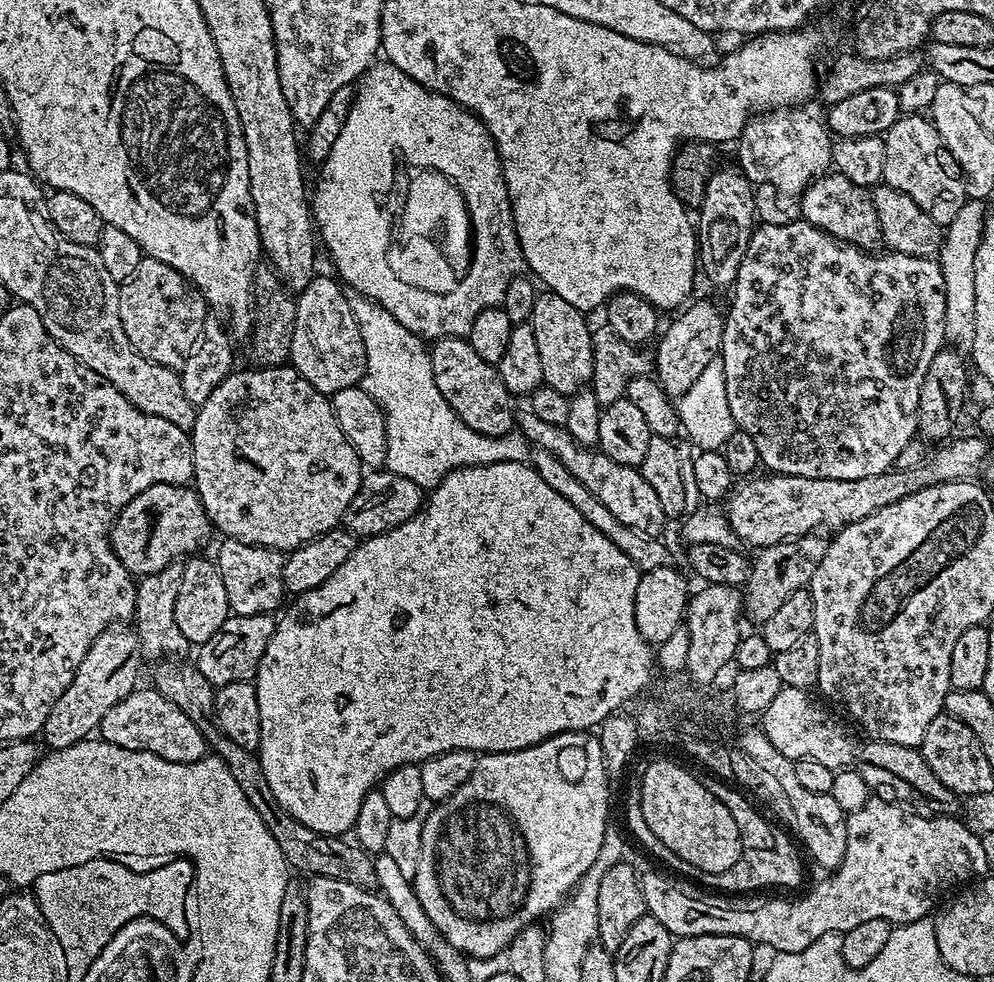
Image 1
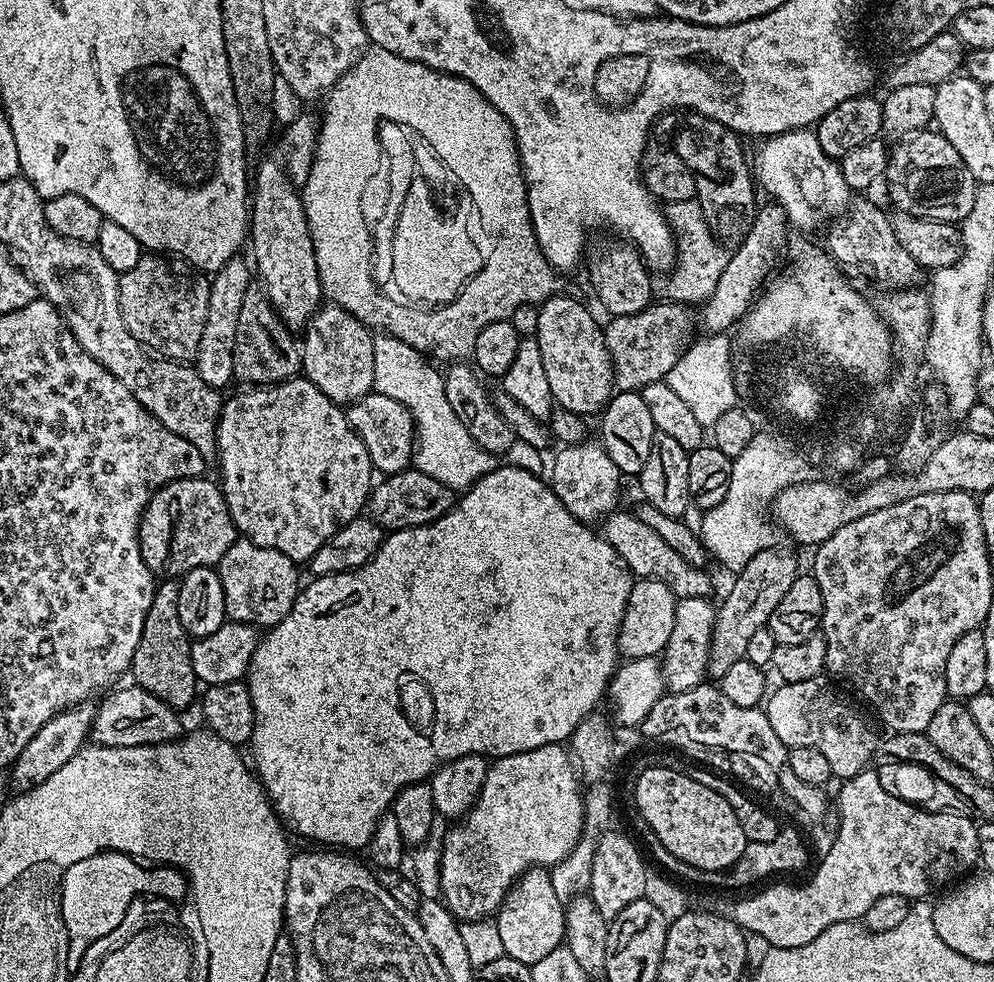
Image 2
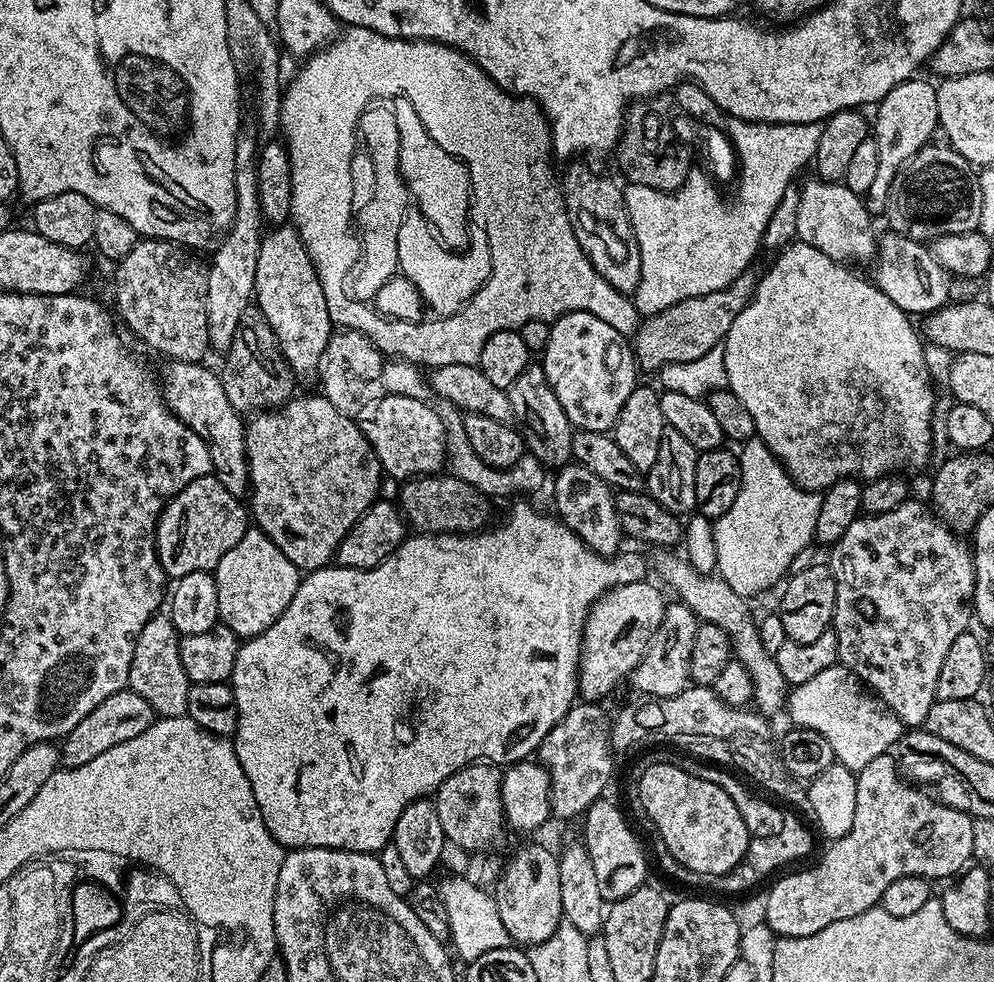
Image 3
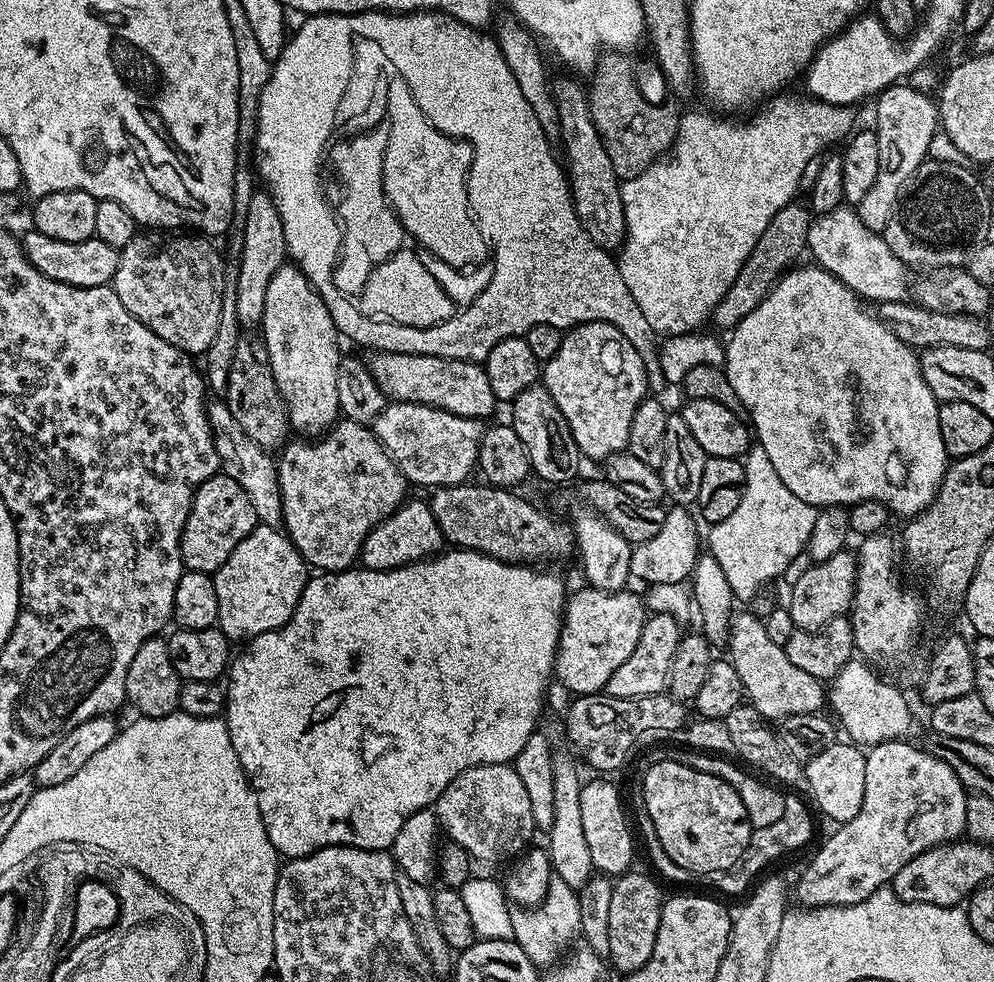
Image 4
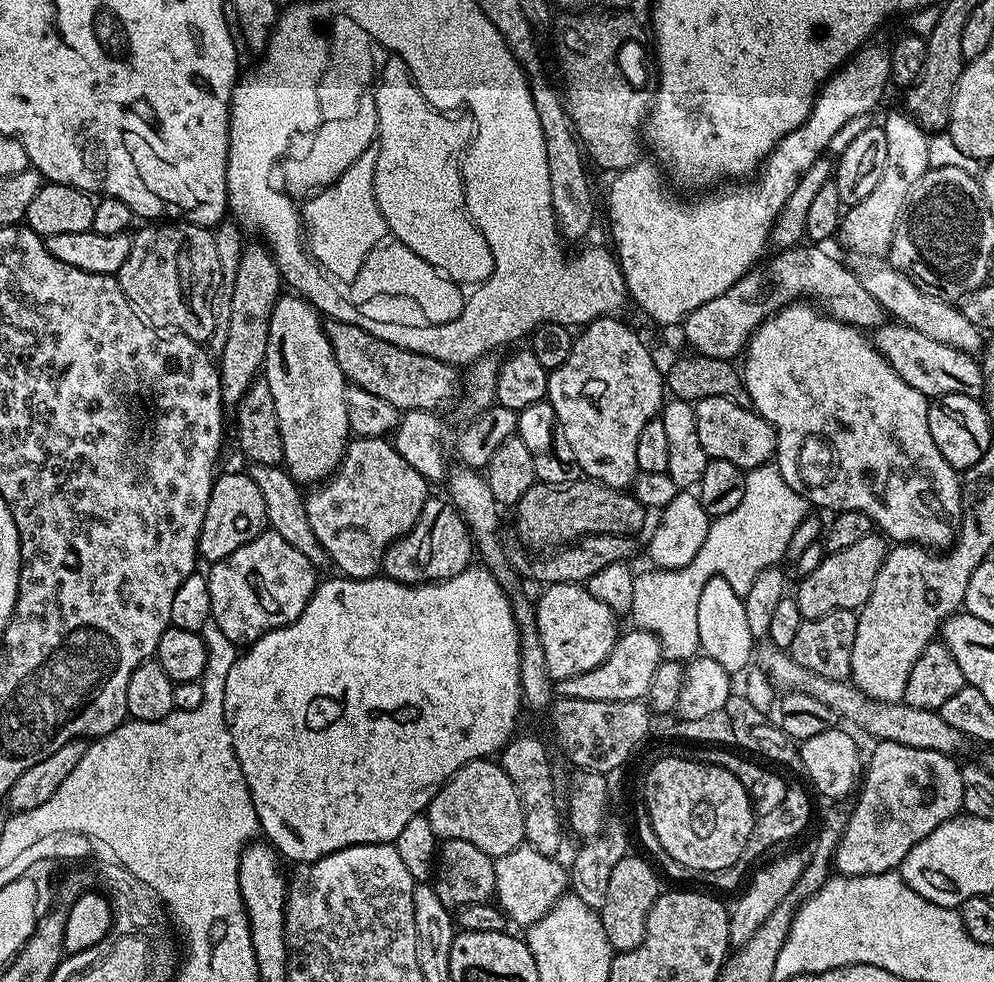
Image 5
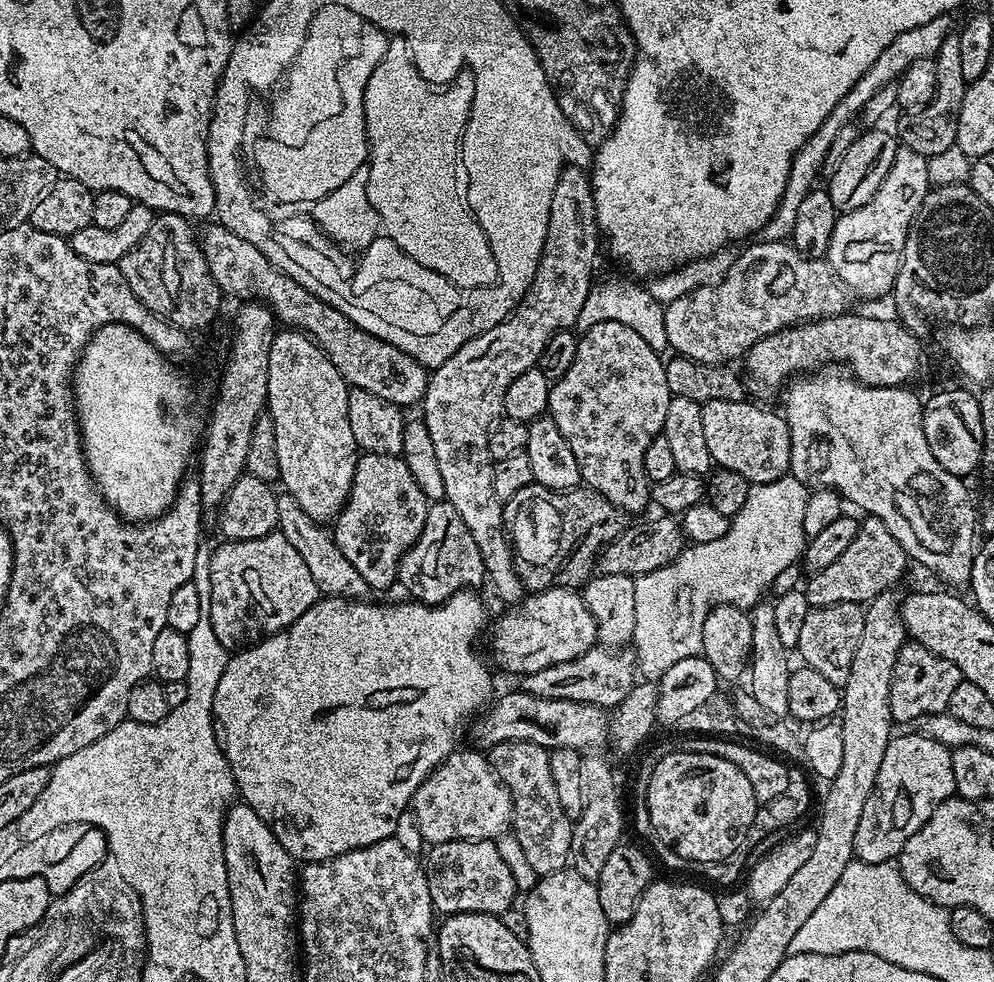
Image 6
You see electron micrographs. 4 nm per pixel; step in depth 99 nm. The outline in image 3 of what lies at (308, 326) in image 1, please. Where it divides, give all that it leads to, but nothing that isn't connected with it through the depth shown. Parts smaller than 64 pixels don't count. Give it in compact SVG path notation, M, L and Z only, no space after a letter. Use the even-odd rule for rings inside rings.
M349 328L333 331L326 342L326 350L322 350L318 373L319 391L331 404L338 406L342 414L359 417L360 411L370 406L370 402L378 402L386 395L382 382L385 363L385 356L373 346L370 338Z

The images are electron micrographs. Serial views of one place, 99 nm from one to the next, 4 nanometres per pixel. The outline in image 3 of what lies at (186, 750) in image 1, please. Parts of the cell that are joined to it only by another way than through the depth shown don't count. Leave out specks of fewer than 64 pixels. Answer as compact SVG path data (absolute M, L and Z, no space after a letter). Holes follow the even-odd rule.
M131 690L110 694L110 698L106 698L106 702L98 702L98 706L94 706L94 710L90 710L90 714L86 714L86 718L82 718L82 722L78 722L78 726L74 726L74 730L70 730L70 734L60 748L63 767L86 766L86 762L98 758L98 754L106 754L106 750L110 750L110 746L118 746L130 738L138 738L138 734L142 734L142 730L146 730L152 725L153 719L154 713L150 702L146 702L146 698L142 698L142 694Z

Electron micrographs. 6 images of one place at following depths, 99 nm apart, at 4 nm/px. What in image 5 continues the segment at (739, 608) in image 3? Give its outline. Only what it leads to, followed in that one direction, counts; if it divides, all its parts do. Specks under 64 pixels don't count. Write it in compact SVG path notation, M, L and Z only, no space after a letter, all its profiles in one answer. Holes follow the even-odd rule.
M764 646L764 649L759 649L758 664L777 689L784 692L805 692L818 698L818 702L826 702L826 706L830 706L830 710L835 712L841 721L849 720L854 727L861 728L868 736L873 736L873 741L898 742L902 746L914 746L914 750L934 750L953 758L959 757L959 752L963 750L964 744L966 745L962 730L954 730L954 726L941 718L939 711L915 708L903 702L877 704L876 701L864 697L851 682L822 678L822 674L814 674L798 666L798 662L794 662L794 658L787 651Z

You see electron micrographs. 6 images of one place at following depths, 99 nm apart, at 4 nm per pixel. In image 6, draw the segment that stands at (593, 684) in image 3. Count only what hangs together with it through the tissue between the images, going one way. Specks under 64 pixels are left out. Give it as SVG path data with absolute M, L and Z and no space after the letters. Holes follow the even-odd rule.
M548 588L544 592L525 595L518 605L518 610L504 611L508 612L502 613L492 628L492 656L508 672L527 674L546 670L546 666L554 666L558 662L570 662L597 647L596 623L579 591L571 588Z

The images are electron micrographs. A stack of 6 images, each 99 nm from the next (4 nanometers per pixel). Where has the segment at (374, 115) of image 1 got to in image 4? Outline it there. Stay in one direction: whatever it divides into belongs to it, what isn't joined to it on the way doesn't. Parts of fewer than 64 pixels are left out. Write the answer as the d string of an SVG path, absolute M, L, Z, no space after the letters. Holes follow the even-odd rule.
M326 12L319 16L308 16L300 24L300 29L296 33L287 37L284 49L279 58L271 65L269 80L266 82L264 89L261 91L260 101L257 108L257 136L254 149L254 169L255 175L262 181L263 187L272 196L274 206L278 208L278 215L282 218L282 234L286 234L286 250L288 251L287 259L295 264L297 268L302 270L302 274L306 274L306 278L314 286L314 290L322 298L322 302L326 302L326 310L330 310L330 318L334 318L334 326L337 333L345 341L353 340L356 344L368 348L372 352L389 352L390 354L430 354L438 358L454 358L455 360L474 360L483 362L490 354L490 350L494 350L494 346L498 346L498 342L502 342L506 338L514 338L522 336L530 330L530 326L558 326L561 330L575 328L578 324L586 322L606 322L612 324L618 331L630 342L630 346L634 346L634 350L638 350L638 358L642 358L642 366L648 372L648 386L653 393L660 394L663 388L666 388L668 379L666 374L662 374L662 366L660 365L660 344L658 343L658 333L650 326L650 322L646 322L646 317L642 314L642 310L638 310L638 302L634 302L634 294L630 294L630 290L626 290L626 282L622 282L622 274L620 273L619 263L614 259L613 253L607 248L598 246L594 242L594 238L590 238L590 234L586 234L586 230L582 230L578 214L572 205L572 192L568 189L568 177L565 169L562 167L561 161L552 153L550 138L542 130L542 126L538 122L538 118L534 118L534 110L530 106L530 102L526 102L526 98L522 98L522 90L518 87L518 82L514 82L514 74L510 70L510 66L506 66L506 58L502 58L502 50L500 45L496 43L491 35L483 36L485 33L479 28L472 28L468 24L463 24L461 20L456 20L452 16L447 16L445 12L353 12L351 16L341 16L338 12ZM354 38L369 40L370 42L378 42L378 46L382 46L382 54L385 61L394 67L395 75L400 76L406 82L406 86L410 86L410 94L414 94L414 100L418 102L418 106L426 118L435 128L442 130L448 136L455 136L467 140L472 146L472 165L468 171L468 206L476 221L480 226L481 232L484 233L490 245L490 263L492 266L492 277L489 285L467 307L461 307L451 318L444 320L440 324L435 324L429 328L419 328L418 326L402 326L394 322L378 322L374 318L370 318L366 314L360 312L359 307L349 297L342 294L342 290L338 290L338 286L334 286L333 270L336 269L336 261L340 258L340 222L337 213L328 205L328 200L324 197L324 184L320 181L320 163L325 163L326 149L329 147L330 141L333 139L332 131L338 128L336 119L336 108L340 105L342 94L346 90L348 80L352 77L354 67Z

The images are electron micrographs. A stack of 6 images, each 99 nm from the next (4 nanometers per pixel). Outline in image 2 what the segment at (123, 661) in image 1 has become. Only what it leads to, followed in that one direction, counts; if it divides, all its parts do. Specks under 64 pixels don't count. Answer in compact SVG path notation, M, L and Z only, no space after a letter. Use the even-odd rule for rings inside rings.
M85 702L54 714L54 718L50 718L50 722L46 722L46 726L42 726L42 730L38 730L38 734L34 734L26 746L22 746L22 754L12 761L11 791L16 794L28 792L34 786L46 782L46 778L51 778L56 771L62 770L62 766L66 766L66 762L70 762L70 758L74 758L74 754L78 754L89 743L96 709L95 703Z

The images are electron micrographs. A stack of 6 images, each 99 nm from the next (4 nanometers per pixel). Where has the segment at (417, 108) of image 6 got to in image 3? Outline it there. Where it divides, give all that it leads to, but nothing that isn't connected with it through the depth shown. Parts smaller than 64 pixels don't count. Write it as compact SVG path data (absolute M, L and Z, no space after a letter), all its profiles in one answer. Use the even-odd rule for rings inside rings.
M396 98L391 101L390 106L394 110L394 119L398 126L398 166L404 185L408 187L411 203L428 220L429 226L445 247L455 250L463 249L469 241L468 212L470 216L472 198L472 183L467 166L454 154L446 154L446 150L442 150L442 146L438 146L438 142L430 138L426 126L422 126L422 118L418 118L418 113L414 110L414 106L410 106L410 102Z

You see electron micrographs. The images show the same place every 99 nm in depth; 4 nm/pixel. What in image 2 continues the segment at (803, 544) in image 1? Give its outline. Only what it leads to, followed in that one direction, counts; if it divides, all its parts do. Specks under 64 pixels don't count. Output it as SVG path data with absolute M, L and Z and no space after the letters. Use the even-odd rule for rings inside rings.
M780 546L764 548L741 572L735 573L732 589L724 596L724 601L719 601L714 622L714 634L710 638L710 658L708 659L708 676L713 681L720 681L734 666L734 662L744 659L746 646L750 637L758 630L766 627L768 619L778 610L778 602L786 595L786 590L794 586L798 569L796 560L788 552L783 552Z

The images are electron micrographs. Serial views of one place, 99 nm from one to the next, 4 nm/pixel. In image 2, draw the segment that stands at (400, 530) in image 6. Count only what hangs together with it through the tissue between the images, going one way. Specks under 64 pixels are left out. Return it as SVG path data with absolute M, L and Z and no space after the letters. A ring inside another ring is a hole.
M307 378L281 384L244 386L220 405L214 456L220 459L218 483L237 533L243 539L286 554L297 562L312 559L328 539L365 511L374 487L374 469L362 438L354 434L345 409Z

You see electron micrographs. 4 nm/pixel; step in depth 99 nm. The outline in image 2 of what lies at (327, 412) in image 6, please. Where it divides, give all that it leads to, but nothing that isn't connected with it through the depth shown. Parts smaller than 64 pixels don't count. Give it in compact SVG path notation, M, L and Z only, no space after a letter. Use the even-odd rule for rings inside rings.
M276 158L264 160L256 168L256 189L253 192L251 189L250 192L250 248L251 244L254 272L268 296L268 301L289 328L303 329L322 304L318 262L314 258L314 242L310 238L310 226L306 222L301 193Z

